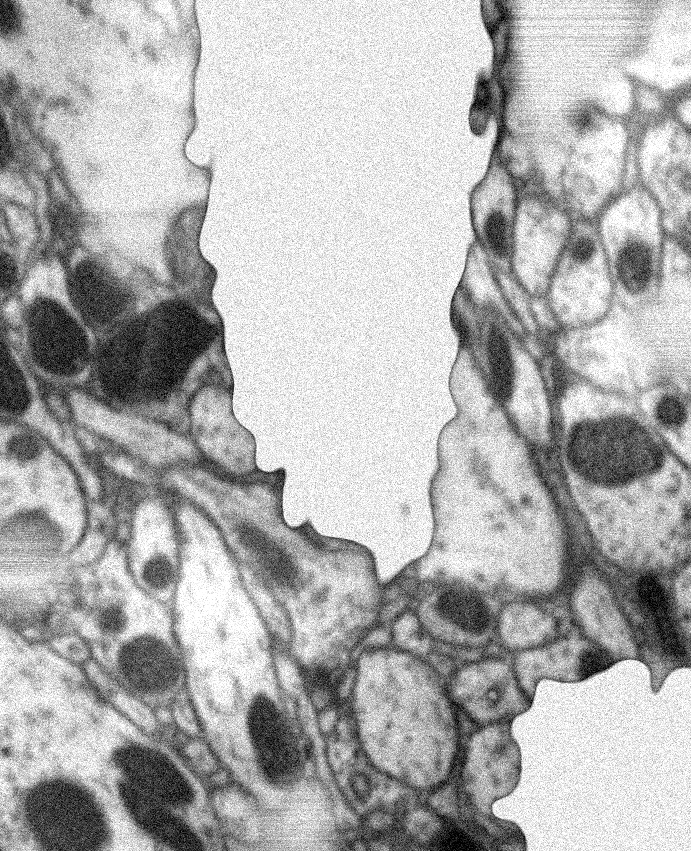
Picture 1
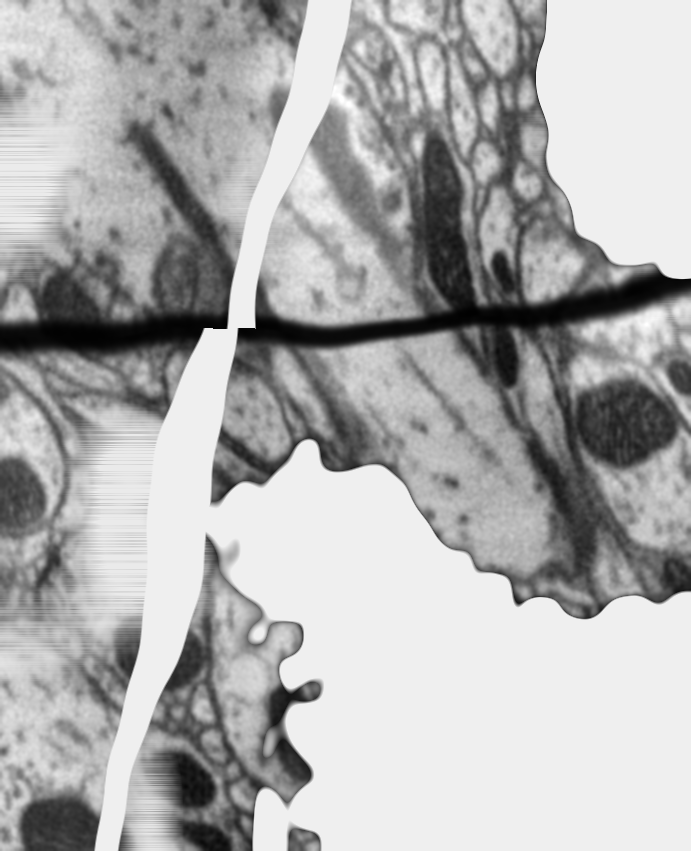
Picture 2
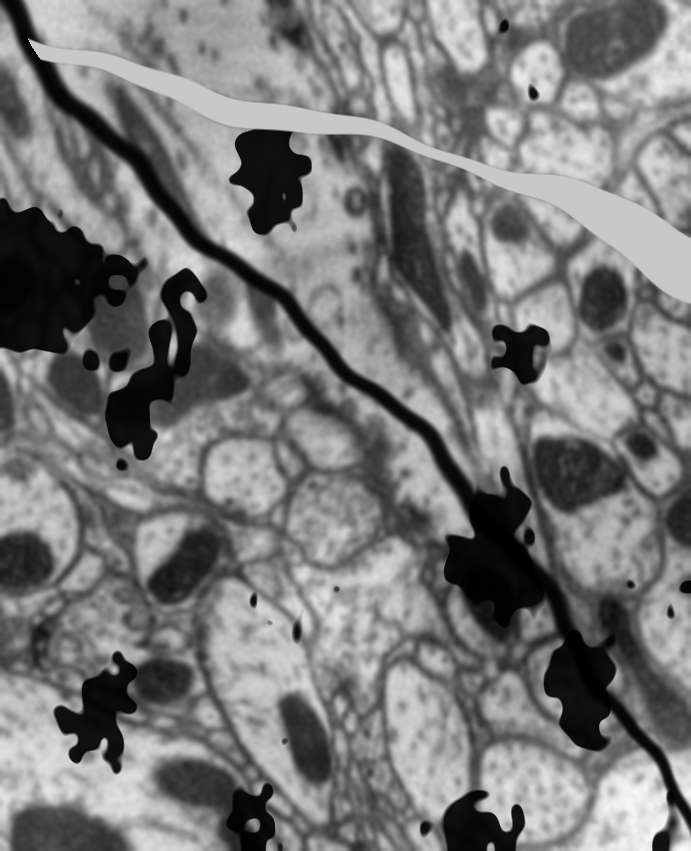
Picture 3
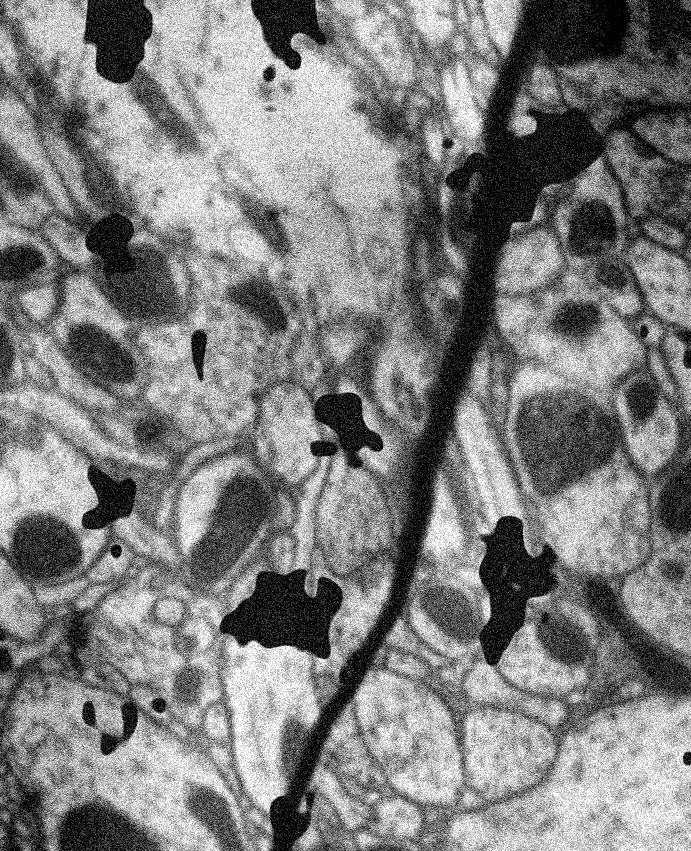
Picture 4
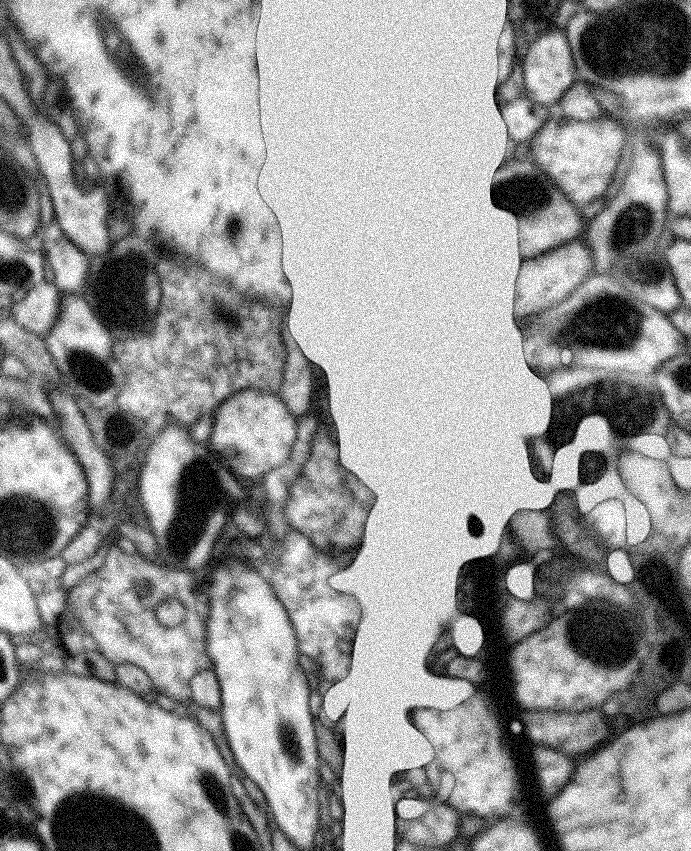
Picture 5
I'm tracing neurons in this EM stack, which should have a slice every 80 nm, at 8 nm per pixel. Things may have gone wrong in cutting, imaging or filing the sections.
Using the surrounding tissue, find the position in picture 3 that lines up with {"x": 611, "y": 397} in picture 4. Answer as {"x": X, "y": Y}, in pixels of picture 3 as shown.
{"x": 615, "y": 445}

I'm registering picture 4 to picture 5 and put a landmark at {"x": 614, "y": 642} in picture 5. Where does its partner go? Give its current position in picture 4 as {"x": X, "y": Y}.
{"x": 573, "y": 644}

